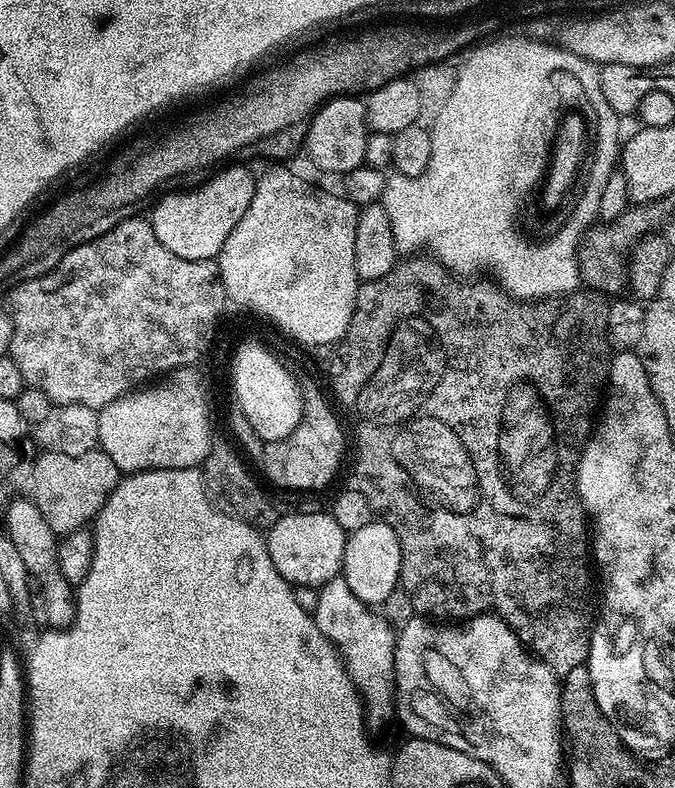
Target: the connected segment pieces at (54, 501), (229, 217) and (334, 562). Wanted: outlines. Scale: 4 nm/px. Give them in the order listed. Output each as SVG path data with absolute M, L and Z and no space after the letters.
M53 450L42 453L32 464L30 498L36 503L38 510L42 510L42 518L46 518L50 530L54 530L57 537L63 538L95 521L121 479L120 468L114 466L105 452L95 450L70 457L59 450Z
M224 168L217 176L210 177L205 184L189 192L160 196L155 201L156 209L150 213L154 234L158 234L158 242L162 242L170 254L178 254L178 258L216 260L226 238L230 238L230 230L234 230L234 226L238 226L238 218L246 214L246 206L250 206L255 189L253 173L244 168Z
M327 511L292 512L289 516L277 515L272 527L266 532L268 553L270 562L274 562L274 570L278 570L278 574L282 574L282 578L286 578L289 584L302 588L319 589L326 582L330 582L330 578L341 575L344 567L345 539L346 533L342 530L342 526L338 526L338 522L334 522L334 518Z

